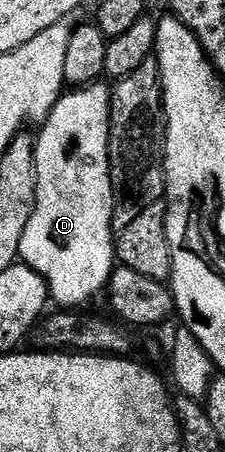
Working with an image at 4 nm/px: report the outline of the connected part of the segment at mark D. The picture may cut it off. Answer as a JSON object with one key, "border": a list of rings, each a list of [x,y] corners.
{"border":[[[104,82],[89,84],[87,88],[68,90],[61,95],[54,110],[43,121],[36,145],[36,205],[22,234],[19,259],[41,276],[48,284],[48,294],[64,310],[80,310],[103,293],[108,279],[117,267],[116,241],[112,231],[112,215],[116,195],[112,189],[112,175],[108,165],[108,135],[112,94]]]}

